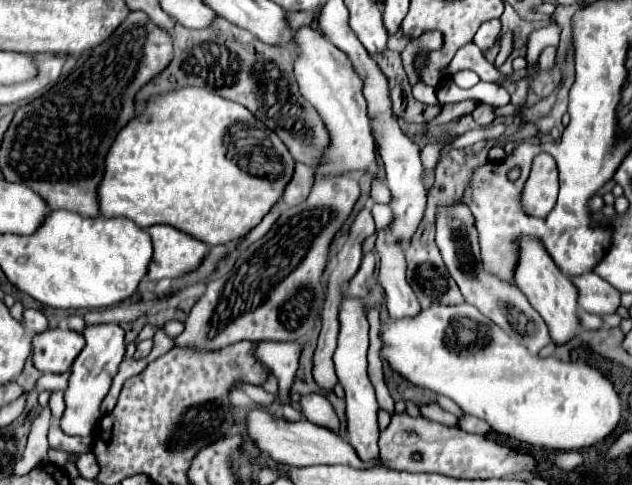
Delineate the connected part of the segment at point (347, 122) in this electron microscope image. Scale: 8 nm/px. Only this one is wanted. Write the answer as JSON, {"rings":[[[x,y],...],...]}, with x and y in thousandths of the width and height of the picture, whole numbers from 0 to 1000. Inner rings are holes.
{"rings":[[[475,56],[468,68],[468,93],[475,113],[465,134],[465,155],[475,175],[478,200],[484,200],[513,245],[522,282],[525,307],[516,320],[519,336],[509,344],[513,361],[547,357],[547,348],[582,348],[592,336],[592,287],[585,270],[585,241],[579,208],[573,196],[576,171],[563,159],[557,126],[547,109],[538,109],[506,64],[494,56]]]}

